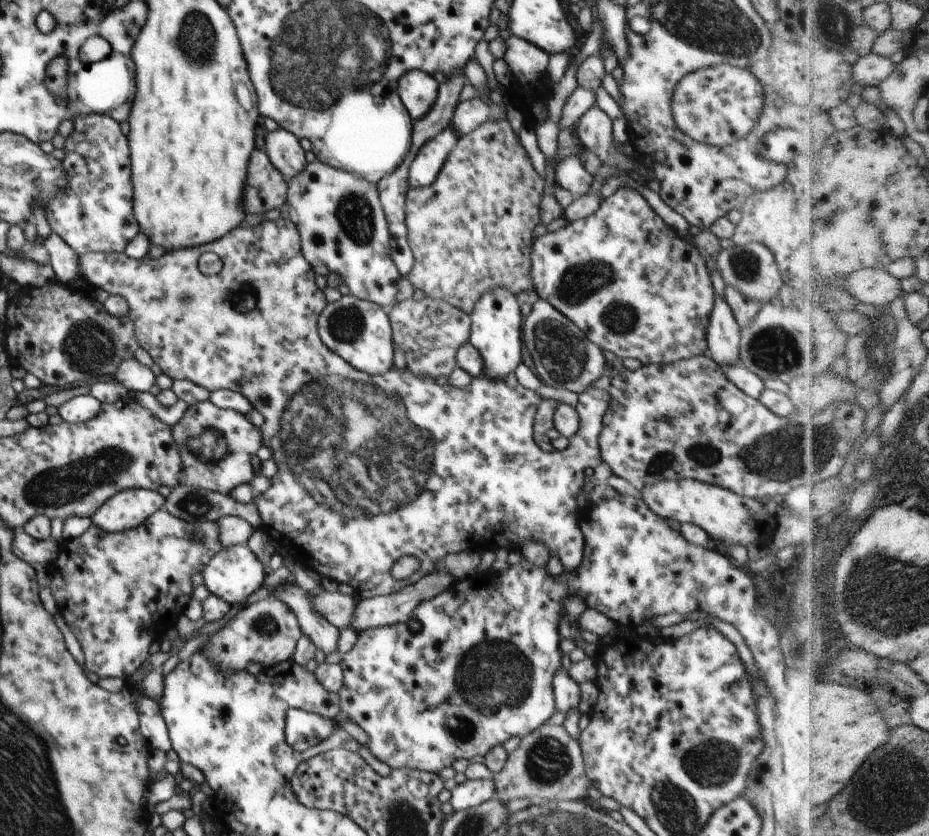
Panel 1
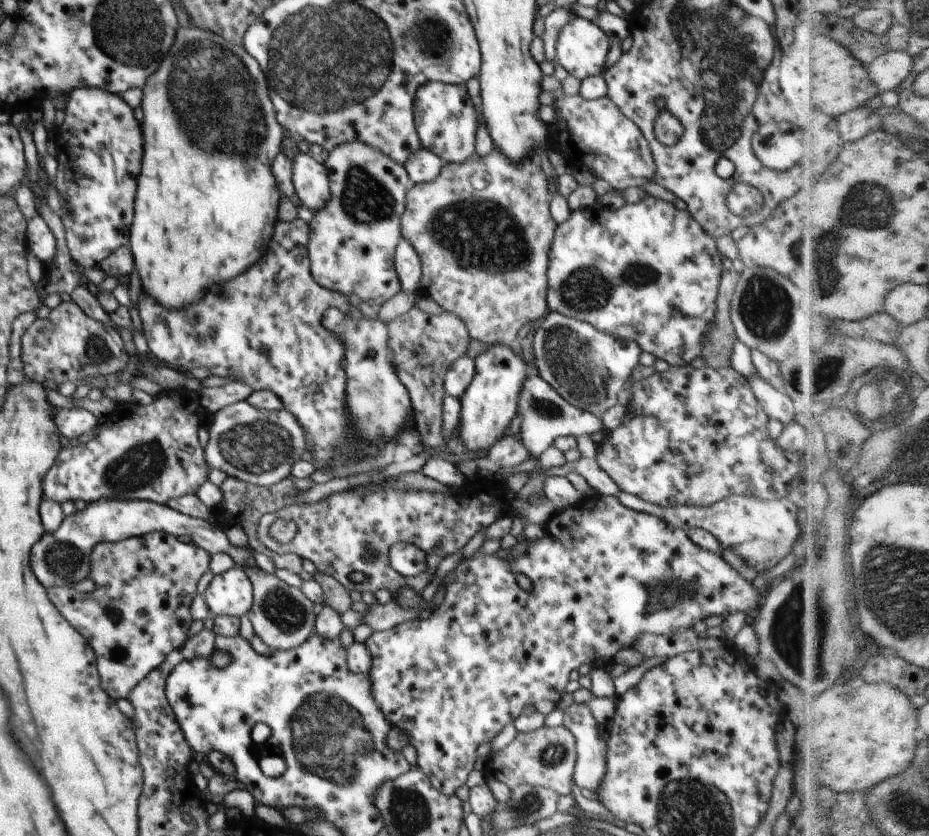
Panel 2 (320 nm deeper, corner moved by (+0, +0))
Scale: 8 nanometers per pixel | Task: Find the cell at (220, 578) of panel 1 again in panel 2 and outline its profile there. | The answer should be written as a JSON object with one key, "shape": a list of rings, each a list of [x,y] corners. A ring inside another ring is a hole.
{"shape":[[[236,566],[215,575],[203,595],[210,612],[240,618],[252,608],[253,584],[244,568]]]}

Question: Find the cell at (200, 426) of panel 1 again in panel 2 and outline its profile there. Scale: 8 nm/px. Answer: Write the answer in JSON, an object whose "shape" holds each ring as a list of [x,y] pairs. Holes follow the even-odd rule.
{"shape":[[[246,401],[221,408],[214,413],[208,429],[209,441],[204,449],[208,468],[218,468],[228,477],[241,481],[272,487],[291,474],[292,465],[307,450],[304,429],[298,419],[286,409],[265,411],[254,408]]]}

